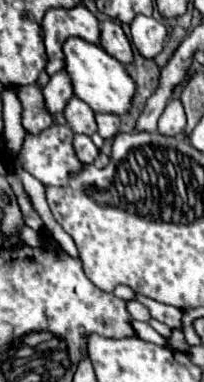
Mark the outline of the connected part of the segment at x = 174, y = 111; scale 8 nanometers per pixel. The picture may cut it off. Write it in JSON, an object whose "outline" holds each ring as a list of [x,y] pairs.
{"outline":[[[172,99],[160,121],[158,121],[158,131],[164,135],[178,135],[186,127],[186,115],[184,115],[184,105],[180,99]]]}

